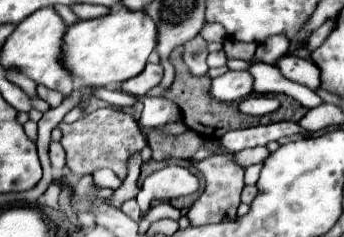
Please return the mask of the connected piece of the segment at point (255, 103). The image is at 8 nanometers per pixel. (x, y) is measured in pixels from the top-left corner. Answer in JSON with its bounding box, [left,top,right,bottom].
[239,95,279,115]

